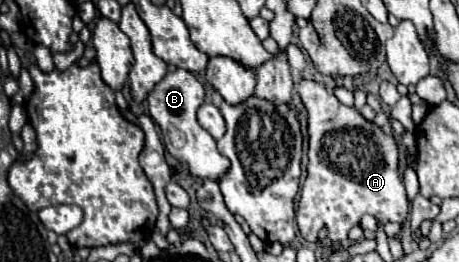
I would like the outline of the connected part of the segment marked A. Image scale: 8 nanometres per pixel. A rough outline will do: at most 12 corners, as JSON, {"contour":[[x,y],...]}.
{"contour":[[316,80],[302,238],[346,242],[364,214],[404,222],[394,136]]}

